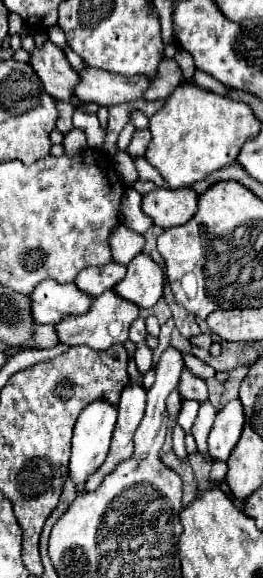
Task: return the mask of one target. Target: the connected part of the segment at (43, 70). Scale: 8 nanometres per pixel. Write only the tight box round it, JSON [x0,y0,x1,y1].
[31,41,79,103]

